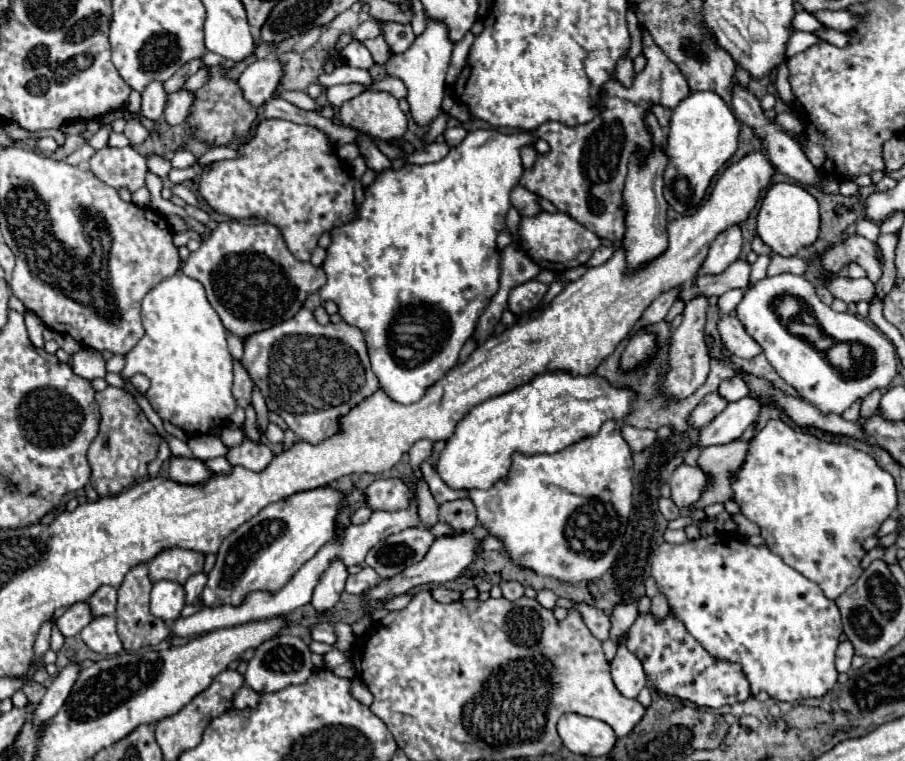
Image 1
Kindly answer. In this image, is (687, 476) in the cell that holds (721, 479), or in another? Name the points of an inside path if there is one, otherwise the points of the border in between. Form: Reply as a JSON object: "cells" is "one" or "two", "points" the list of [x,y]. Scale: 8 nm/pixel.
{"cells":"two","points":[[686,511],[691,505],[700,500],[706,486],[709,484],[708,477],[697,465]]}

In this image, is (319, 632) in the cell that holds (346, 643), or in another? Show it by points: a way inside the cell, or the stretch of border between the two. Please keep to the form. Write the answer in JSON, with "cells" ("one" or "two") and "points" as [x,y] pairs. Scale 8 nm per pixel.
{"cells":"two","points":[[333,623],[336,635],[336,642],[334,642],[333,645]]}

